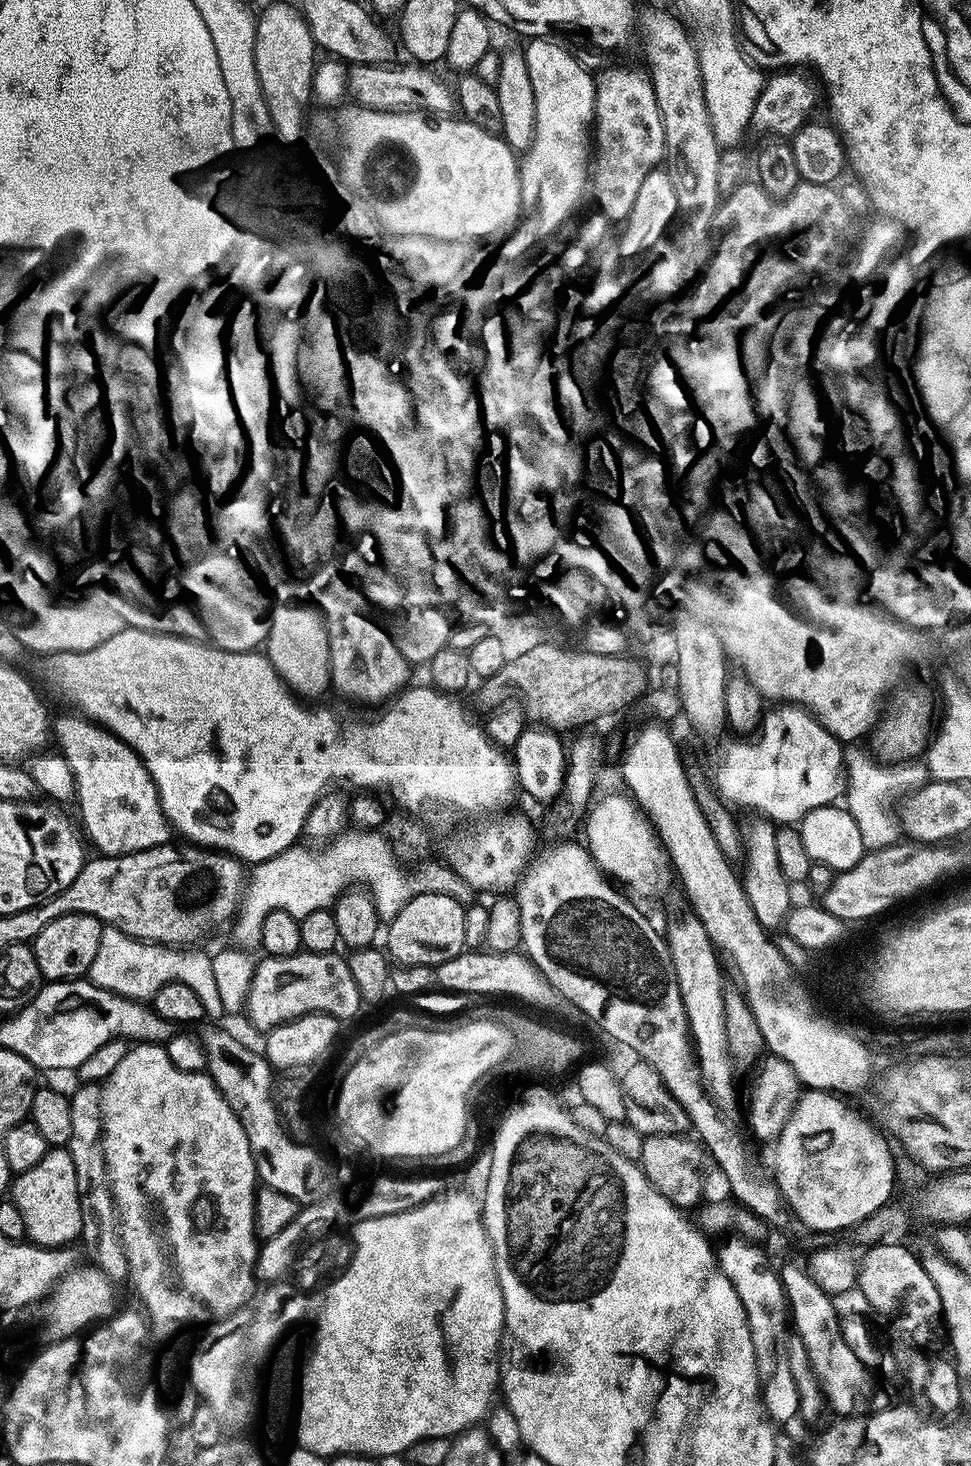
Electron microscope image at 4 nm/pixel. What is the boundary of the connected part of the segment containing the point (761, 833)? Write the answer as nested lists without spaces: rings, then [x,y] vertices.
[[[761,816],[749,817],[739,821],[740,841],[744,850],[743,863],[748,864],[746,876],[741,877],[741,884],[758,922],[765,929],[773,930],[785,923],[791,911],[790,890],[780,864],[775,825]]]

